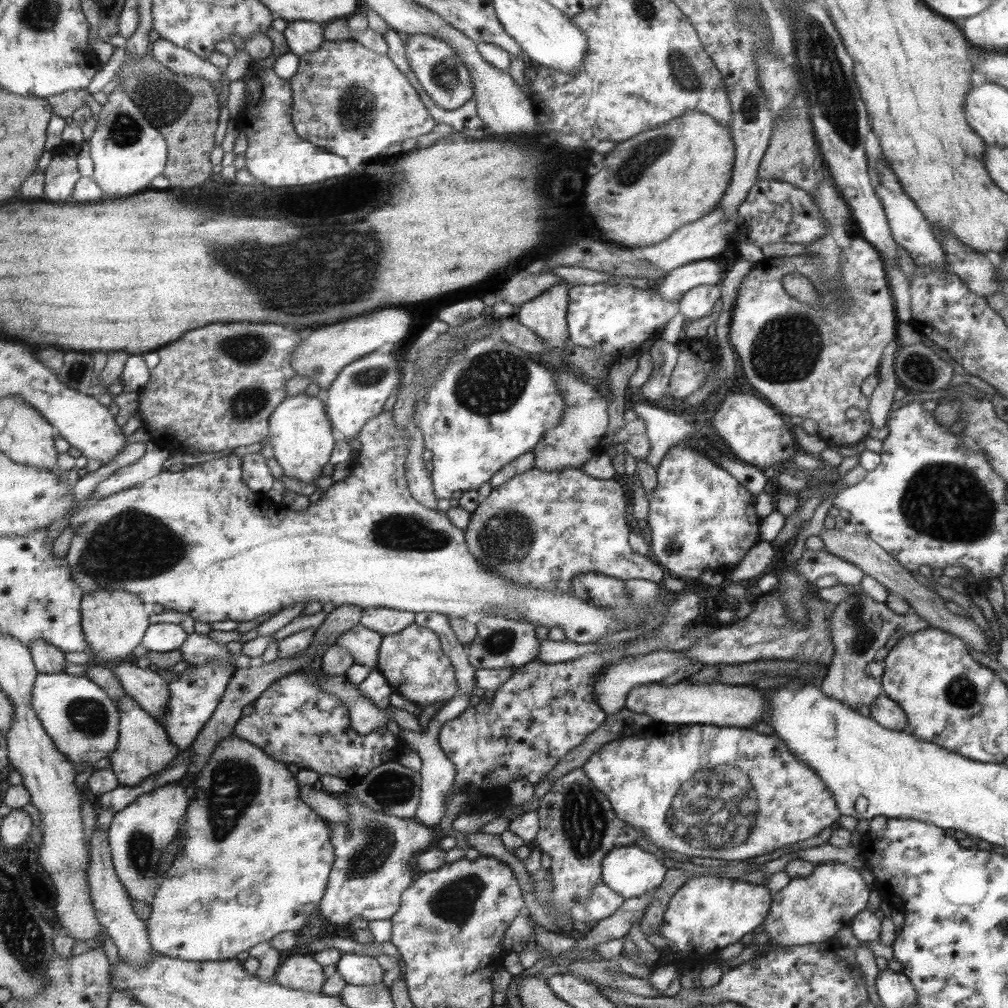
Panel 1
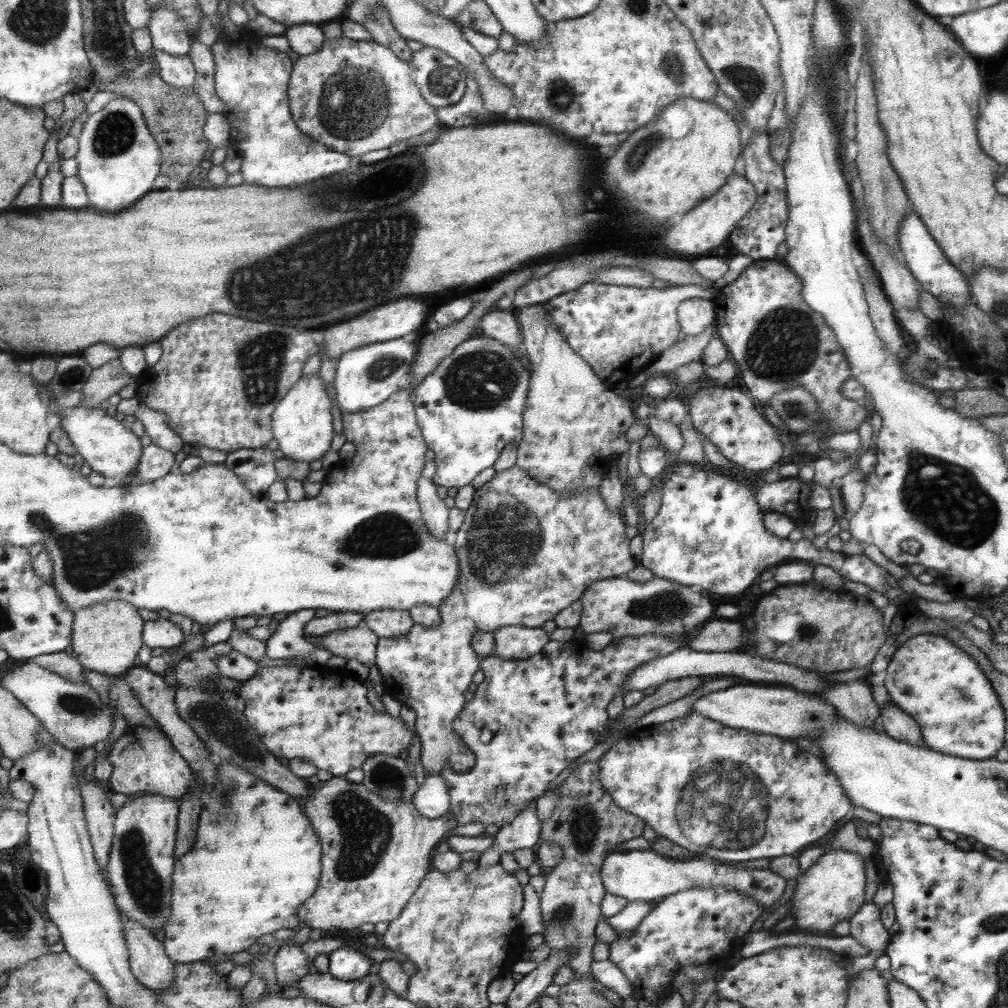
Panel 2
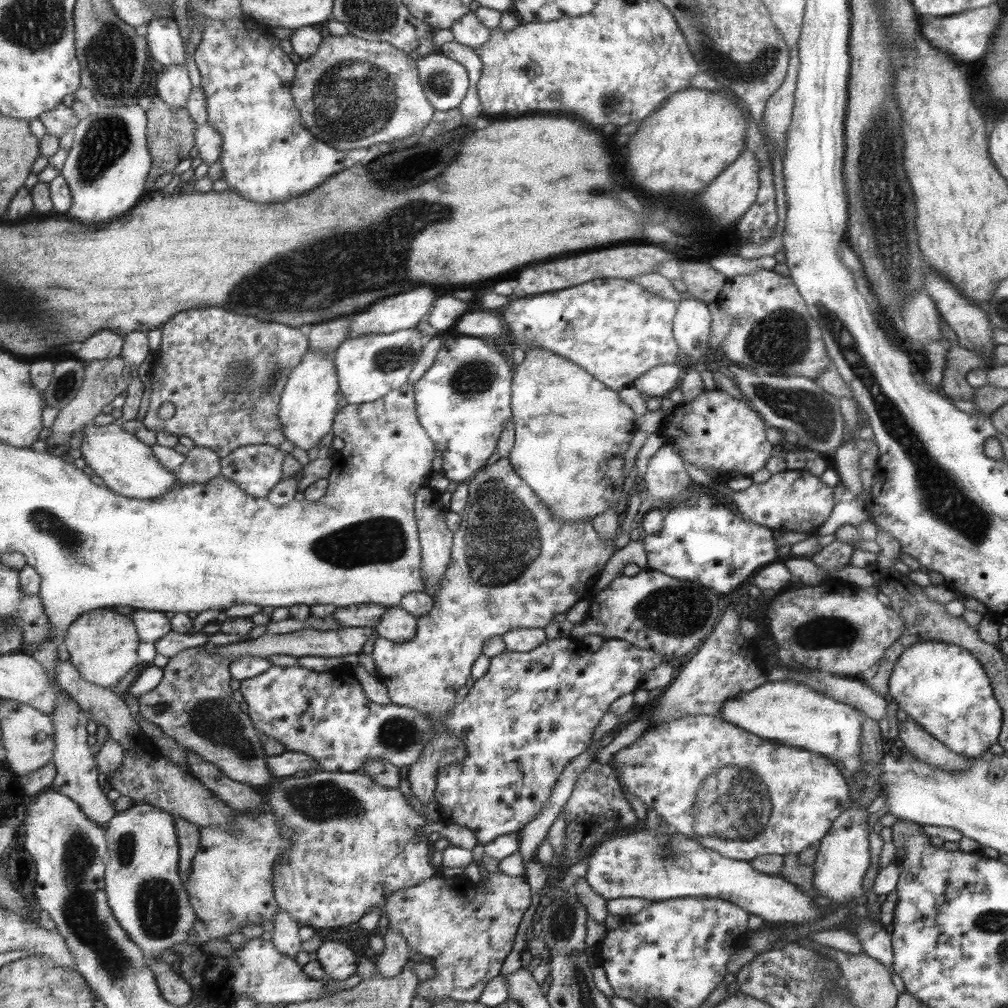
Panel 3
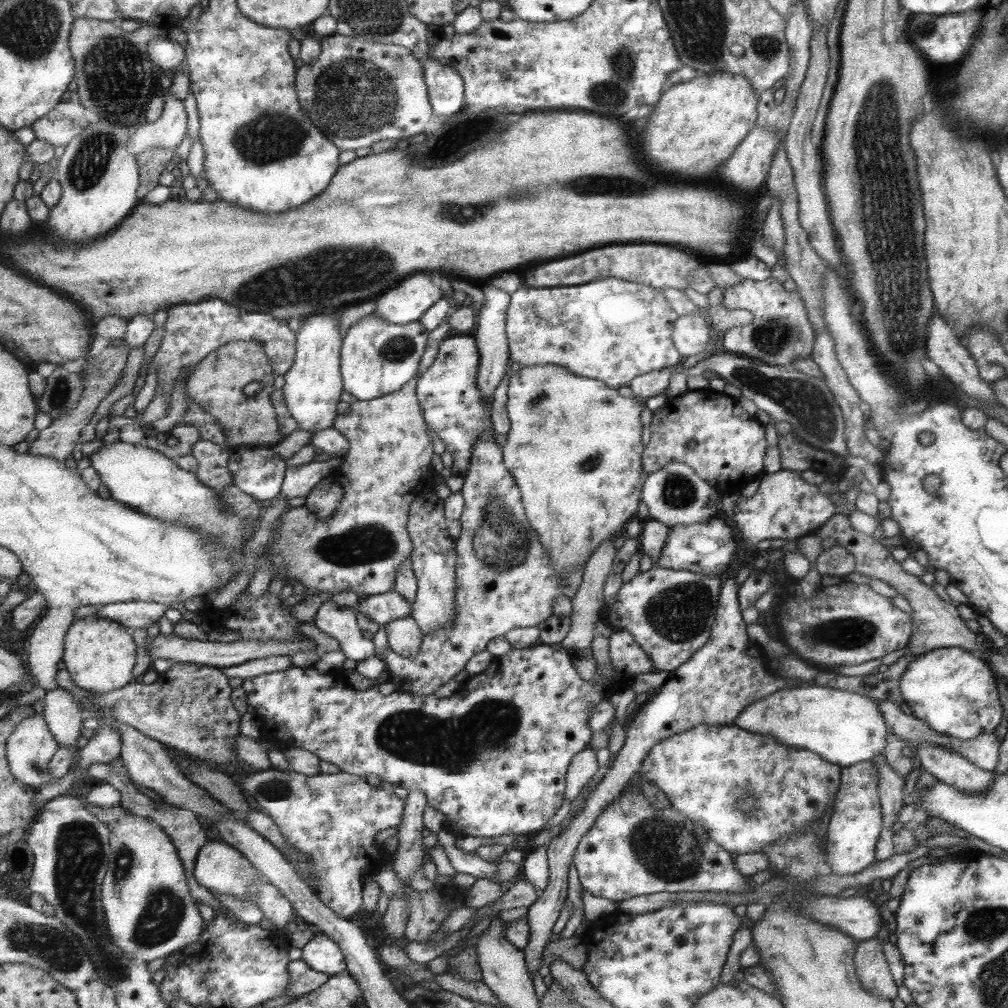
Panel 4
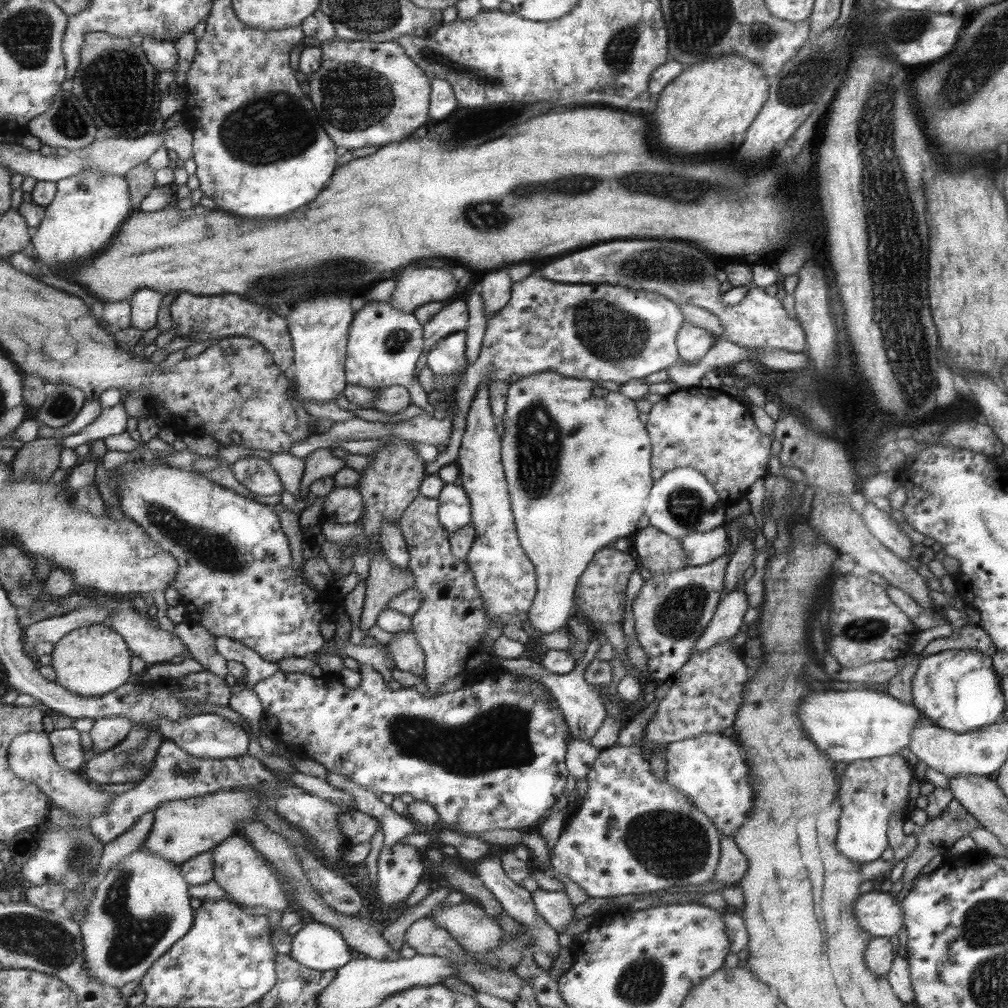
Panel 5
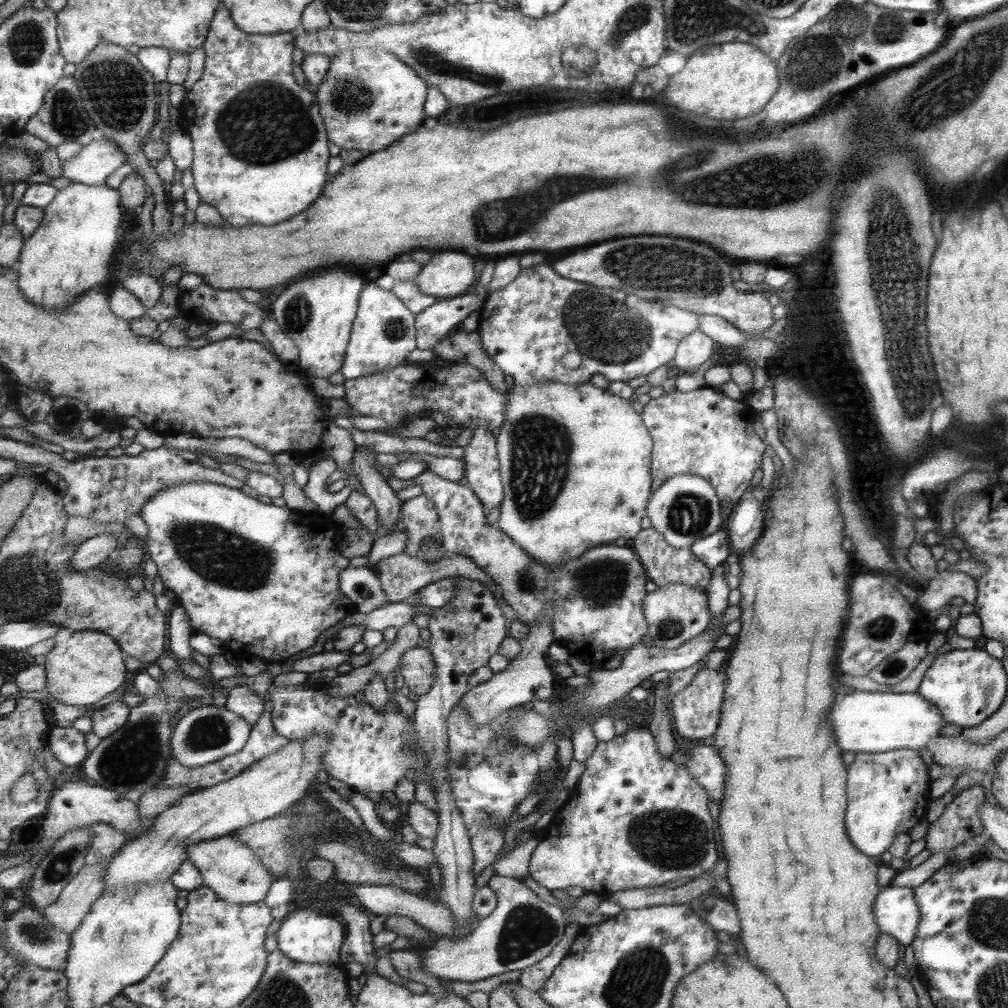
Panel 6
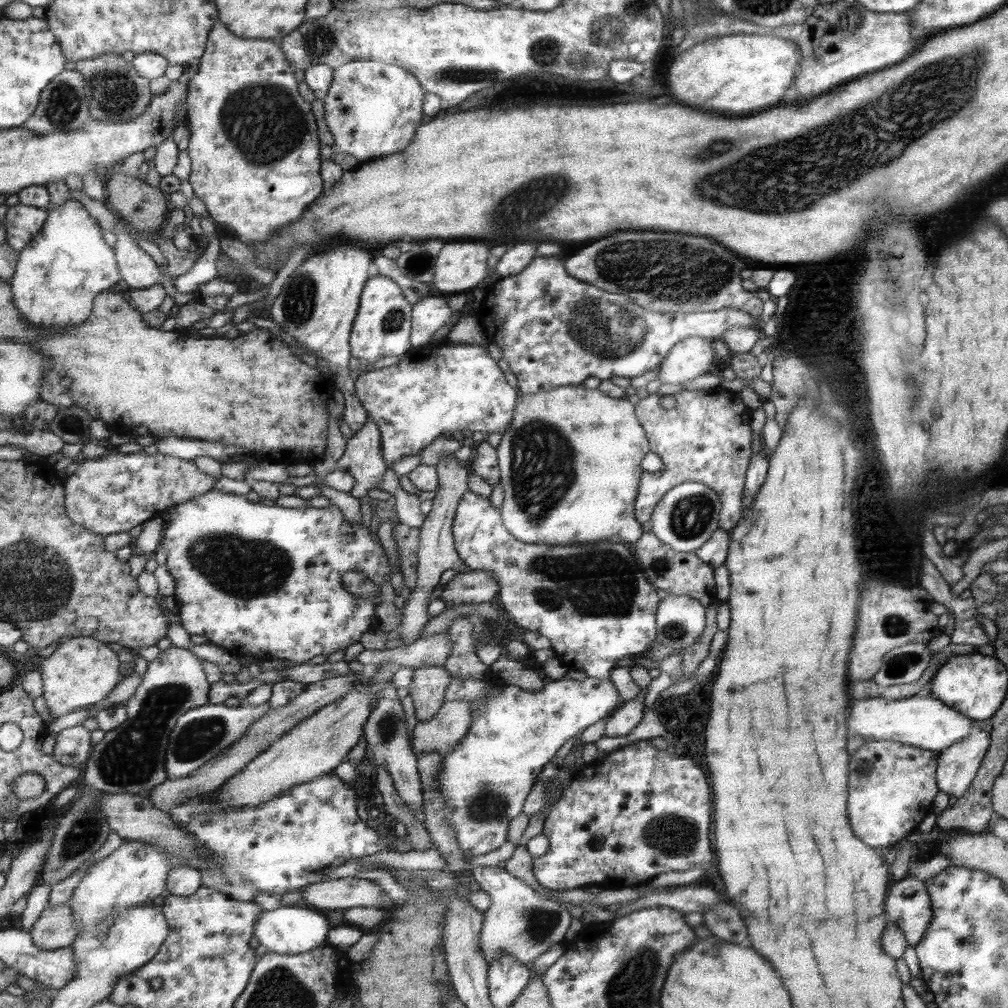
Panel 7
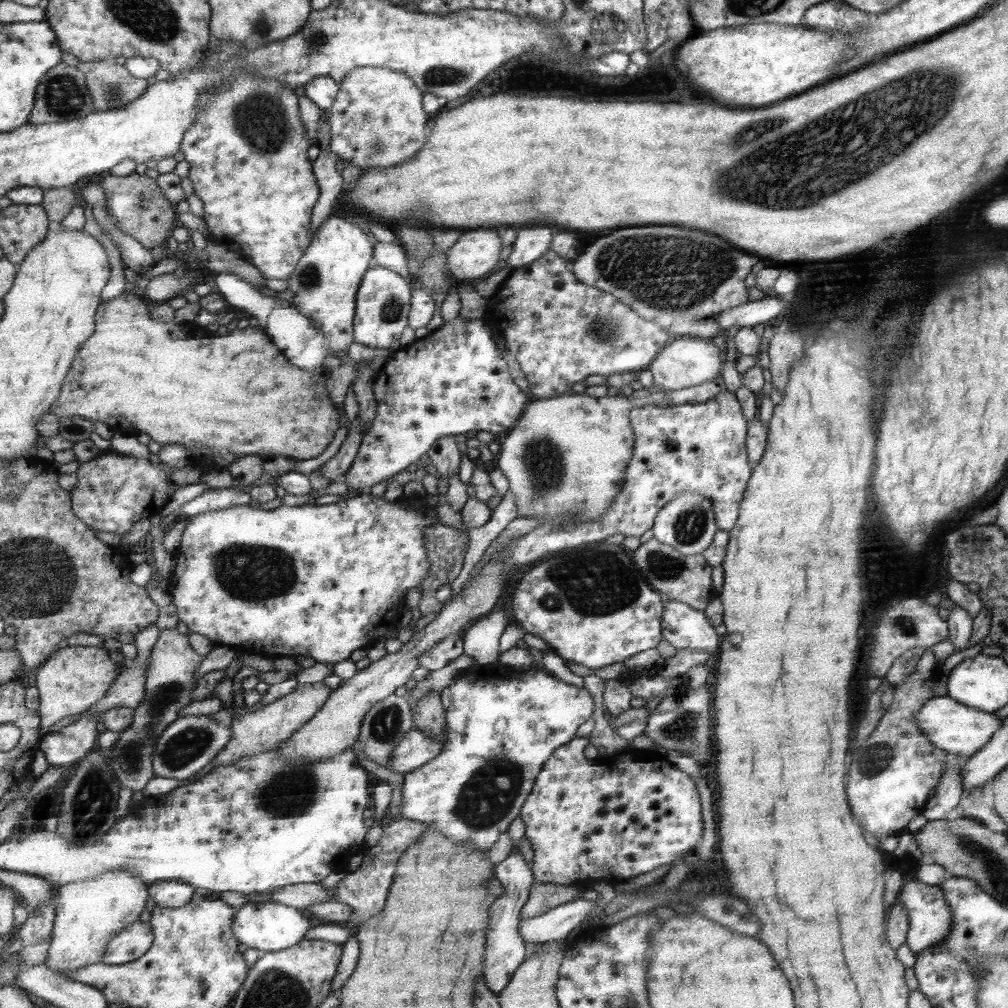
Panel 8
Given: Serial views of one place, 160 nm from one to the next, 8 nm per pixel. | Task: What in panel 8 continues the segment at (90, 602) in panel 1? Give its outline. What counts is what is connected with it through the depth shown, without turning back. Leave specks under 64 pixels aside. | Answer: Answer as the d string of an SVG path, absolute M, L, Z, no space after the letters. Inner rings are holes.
M69 646L55 652L36 675L36 687L40 690L41 737L65 716L89 713L97 702L107 697L108 690L119 676L109 652L104 648Z

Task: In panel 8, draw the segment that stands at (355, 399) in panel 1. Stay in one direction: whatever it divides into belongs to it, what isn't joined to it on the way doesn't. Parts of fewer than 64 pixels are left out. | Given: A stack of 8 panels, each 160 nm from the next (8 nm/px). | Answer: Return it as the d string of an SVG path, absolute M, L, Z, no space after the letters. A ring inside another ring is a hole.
M373 265L363 273L355 294L355 316L353 318L353 339L369 348L386 348L398 340L409 316L409 292L411 286L397 271Z

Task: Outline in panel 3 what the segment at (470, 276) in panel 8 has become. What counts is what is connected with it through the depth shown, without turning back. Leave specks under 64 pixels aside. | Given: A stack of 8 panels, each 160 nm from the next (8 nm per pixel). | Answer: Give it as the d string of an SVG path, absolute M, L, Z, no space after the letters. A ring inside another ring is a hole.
M417 286L403 294L383 298L369 305L363 312L351 316L350 333L355 337L369 333L389 334L413 328L431 308L433 300L433 290L427 286Z

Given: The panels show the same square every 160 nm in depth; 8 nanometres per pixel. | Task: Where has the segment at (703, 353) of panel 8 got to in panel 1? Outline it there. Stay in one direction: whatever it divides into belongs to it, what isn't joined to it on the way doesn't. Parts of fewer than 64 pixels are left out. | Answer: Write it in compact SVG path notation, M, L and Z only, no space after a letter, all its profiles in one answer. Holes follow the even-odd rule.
M697 286L685 292L678 303L678 313L693 322L712 314L712 306L720 298L719 286Z

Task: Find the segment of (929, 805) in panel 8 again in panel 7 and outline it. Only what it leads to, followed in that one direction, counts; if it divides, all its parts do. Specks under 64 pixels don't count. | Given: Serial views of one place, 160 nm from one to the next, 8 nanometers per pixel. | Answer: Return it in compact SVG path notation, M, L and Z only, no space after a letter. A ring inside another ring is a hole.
M974 727L963 740L938 751L935 779L939 790L948 797L961 798L975 778L988 746L987 733Z

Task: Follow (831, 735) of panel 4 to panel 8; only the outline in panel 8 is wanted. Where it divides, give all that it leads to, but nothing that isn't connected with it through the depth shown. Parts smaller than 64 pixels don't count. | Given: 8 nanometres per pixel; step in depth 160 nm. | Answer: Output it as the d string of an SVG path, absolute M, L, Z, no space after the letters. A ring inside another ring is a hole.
M947 695L937 696L927 701L914 717L922 733L927 735L936 747L955 756L969 757L990 741L992 734L1000 729L1001 723L994 713L987 714L969 706L963 706L962 703L955 702L955 699L947 698Z

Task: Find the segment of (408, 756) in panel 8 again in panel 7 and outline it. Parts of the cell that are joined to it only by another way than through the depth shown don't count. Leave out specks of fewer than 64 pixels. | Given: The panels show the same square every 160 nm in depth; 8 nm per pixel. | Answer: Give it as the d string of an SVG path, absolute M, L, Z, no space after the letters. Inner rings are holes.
M446 701L442 708L427 722L416 722L412 730L411 746L412 753L420 756L422 752L434 752L439 756L448 755L454 746L461 741L463 735L468 731L470 725L470 706L465 701Z

